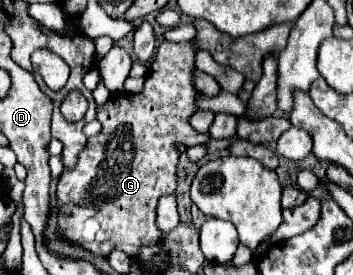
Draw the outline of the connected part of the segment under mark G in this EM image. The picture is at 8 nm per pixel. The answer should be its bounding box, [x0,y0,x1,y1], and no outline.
[57,20,293,258]

